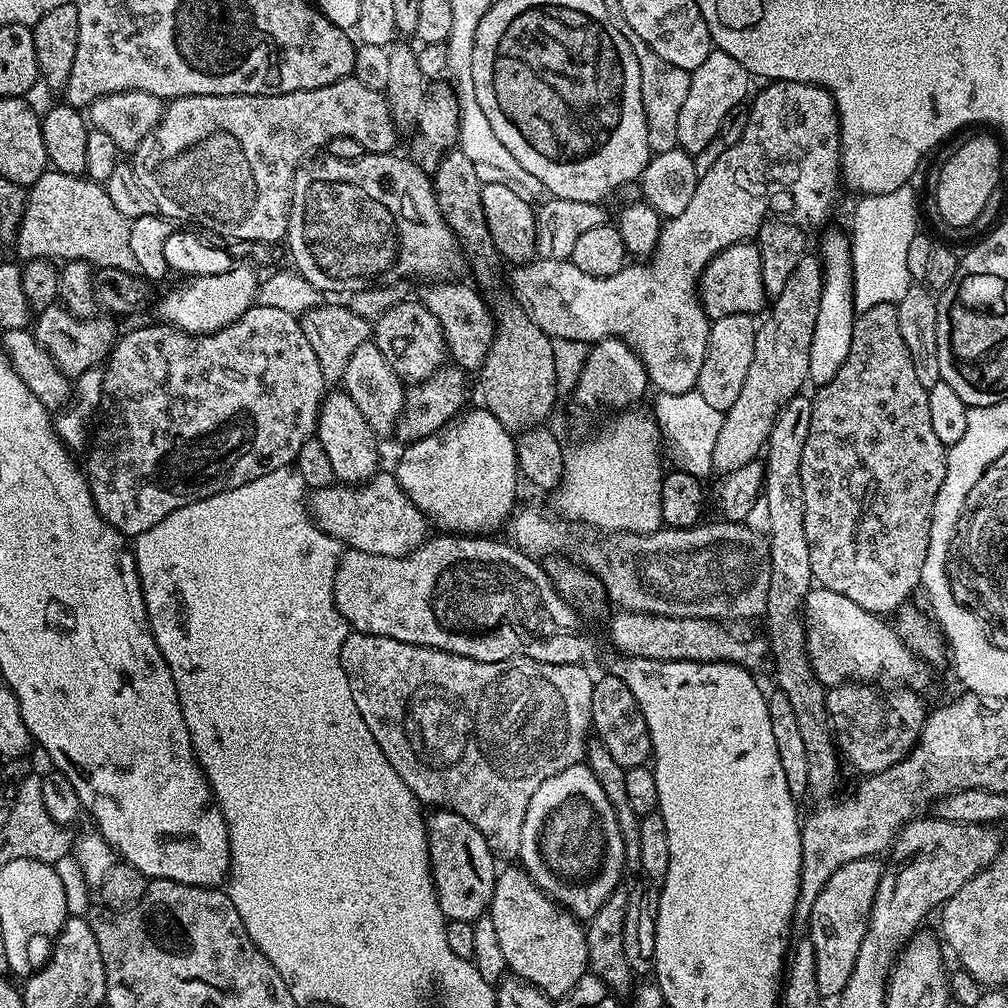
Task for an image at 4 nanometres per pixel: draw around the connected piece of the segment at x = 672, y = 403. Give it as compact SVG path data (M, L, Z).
M695 389L682 394L659 392L654 398L653 421L665 447L668 446L673 462L671 465L677 471L694 474L700 479L707 477L706 474L713 471L714 444L724 421L723 413L709 405L706 398Z

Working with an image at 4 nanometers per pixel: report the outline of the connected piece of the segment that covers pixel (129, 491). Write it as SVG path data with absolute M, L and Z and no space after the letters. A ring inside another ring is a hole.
M253 303L239 318L230 322L217 332L184 332L181 328L174 328L171 324L155 322L145 328L136 328L119 337L108 353L102 371L102 388L100 390L100 421L96 424L96 433L92 436L92 445L88 448L88 464L86 475L88 489L94 500L98 514L114 530L118 530L125 538L141 536L150 530L162 518L166 518L174 510L196 500L204 499L206 494L222 492L225 488L237 488L254 478L268 476L270 470L289 467L295 461L302 442L313 439L316 431L316 419L320 413L320 403L326 395L326 381L322 374L322 366L318 362L318 354L306 342L306 334L302 334L300 321L295 315L284 310L276 310L271 306Z

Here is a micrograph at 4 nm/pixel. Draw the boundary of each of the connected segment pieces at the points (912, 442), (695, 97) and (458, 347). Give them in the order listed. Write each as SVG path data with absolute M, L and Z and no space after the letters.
M896 305L872 306L870 310L857 315L854 334L850 338L850 354L846 362L842 362L842 370L834 374L829 384L821 384L815 391L816 396L811 397L810 434L806 434L806 446L802 449L802 498L806 498L806 546L810 546L812 579L819 587L834 590L834 594L842 594L845 598L850 598L850 602L858 602L862 610L870 610L877 614L889 614L888 612L892 611L895 613L905 607L908 595L915 588L917 591L921 587L922 566L929 555L934 502L938 498L938 490L942 490L942 482L946 478L948 467L948 448L942 442L938 442L938 434L934 434L934 426L930 422L928 389L922 386L914 370L914 358L910 358L906 338L902 338L902 326L898 326Z
M713 50L706 62L692 72L686 102L682 102L682 110L678 113L679 147L693 154L706 151L708 143L719 134L728 112L734 111L744 99L749 99L748 83L749 74L738 58L730 58L730 54Z
M444 278L439 282L429 283L432 285L422 295L422 303L437 319L451 363L455 367L463 368L465 373L472 374L479 369L488 353L494 331L494 318L490 308L480 298L481 293L471 283L451 284L452 282L451 279Z

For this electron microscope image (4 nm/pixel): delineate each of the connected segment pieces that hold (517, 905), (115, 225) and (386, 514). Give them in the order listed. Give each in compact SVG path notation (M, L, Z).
M519 866L497 871L496 885L486 913L494 922L505 969L515 979L532 984L549 998L559 998L586 975L588 952L581 921L565 912Z
M50 168L27 189L27 194L14 245L21 261L84 260L96 268L117 267L138 272L136 257L130 248L131 221L115 209L99 181Z
M377 471L371 480L355 486L334 482L325 488L315 489L306 500L312 523L339 540L345 549L354 552L406 556L419 548L429 539L430 521L412 504L395 475L384 471Z

